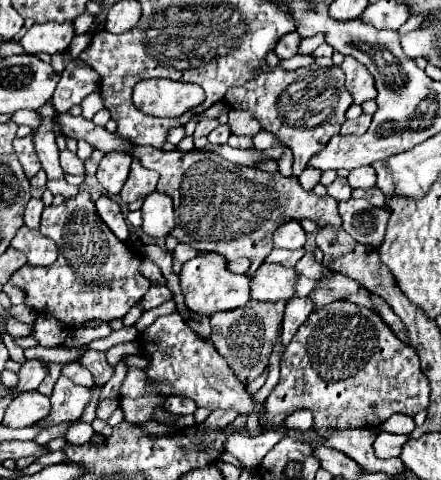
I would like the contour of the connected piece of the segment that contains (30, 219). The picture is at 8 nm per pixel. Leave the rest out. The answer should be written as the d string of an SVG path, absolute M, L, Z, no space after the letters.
M30 199L30 201L28 201L26 213L24 213L24 223L26 223L30 229L38 229L38 227L40 227L42 209L44 209L42 199Z

